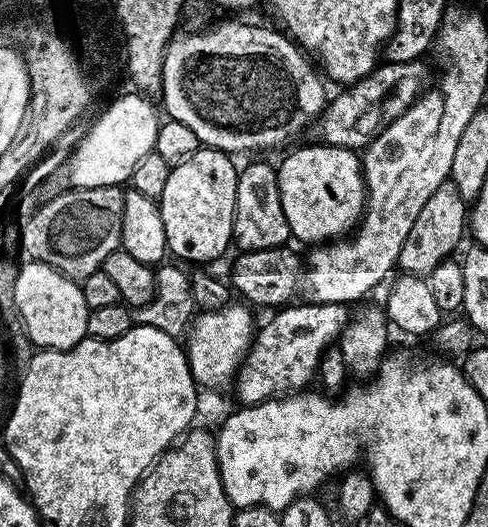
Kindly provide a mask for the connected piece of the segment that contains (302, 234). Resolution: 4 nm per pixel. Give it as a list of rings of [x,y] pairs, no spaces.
[[[315,145],[289,149],[289,154],[278,162],[278,192],[282,212],[286,212],[289,235],[307,244],[327,244],[345,237],[359,223],[366,201],[364,172],[357,151],[341,146]]]

